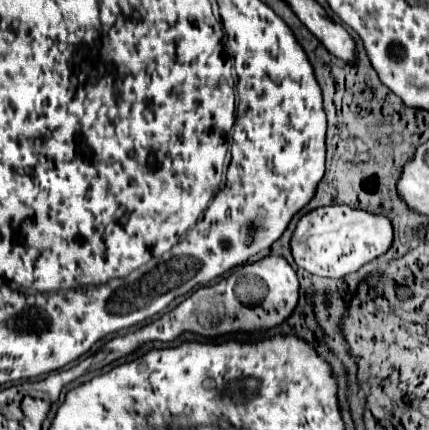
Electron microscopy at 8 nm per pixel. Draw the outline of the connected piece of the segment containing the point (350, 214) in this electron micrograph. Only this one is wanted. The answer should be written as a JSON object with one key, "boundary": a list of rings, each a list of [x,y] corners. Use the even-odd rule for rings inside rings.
{"boundary":[[[348,205],[318,207],[300,217],[292,235],[292,255],[298,267],[318,277],[340,279],[384,255],[394,241],[392,221],[384,213],[370,213]]]}

